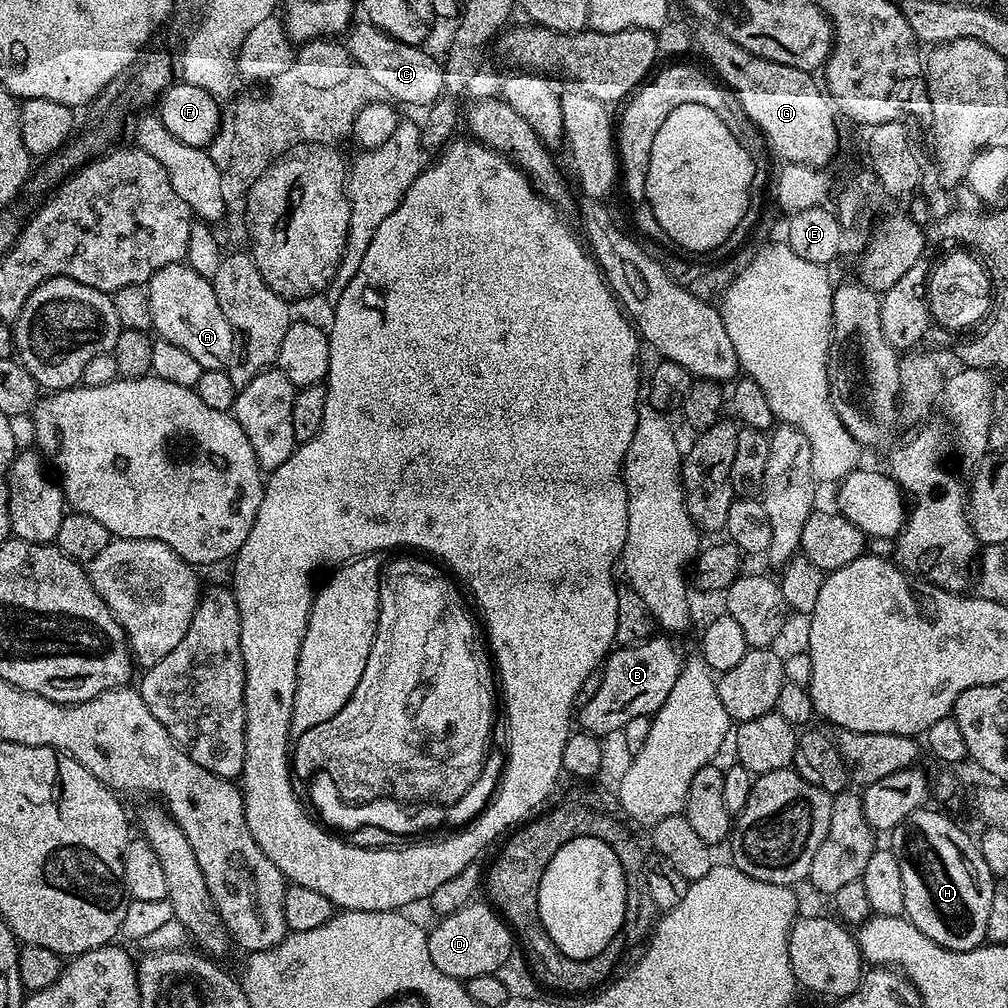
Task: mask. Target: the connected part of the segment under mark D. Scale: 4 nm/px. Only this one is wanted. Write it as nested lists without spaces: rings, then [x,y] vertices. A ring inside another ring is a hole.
[[[473,902],[462,906],[449,916],[439,917],[428,932],[430,958],[442,974],[461,982],[478,978],[478,974],[494,974],[502,962],[514,953],[514,937],[511,928],[504,923],[491,903]]]

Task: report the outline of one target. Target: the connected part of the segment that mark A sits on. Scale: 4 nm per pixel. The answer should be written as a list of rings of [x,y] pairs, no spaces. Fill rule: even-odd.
[[[181,262],[158,270],[146,287],[155,335],[166,342],[174,342],[174,346],[182,346],[182,350],[191,354],[204,369],[227,369],[234,338],[230,322],[215,297],[212,281],[198,274],[188,263]]]

